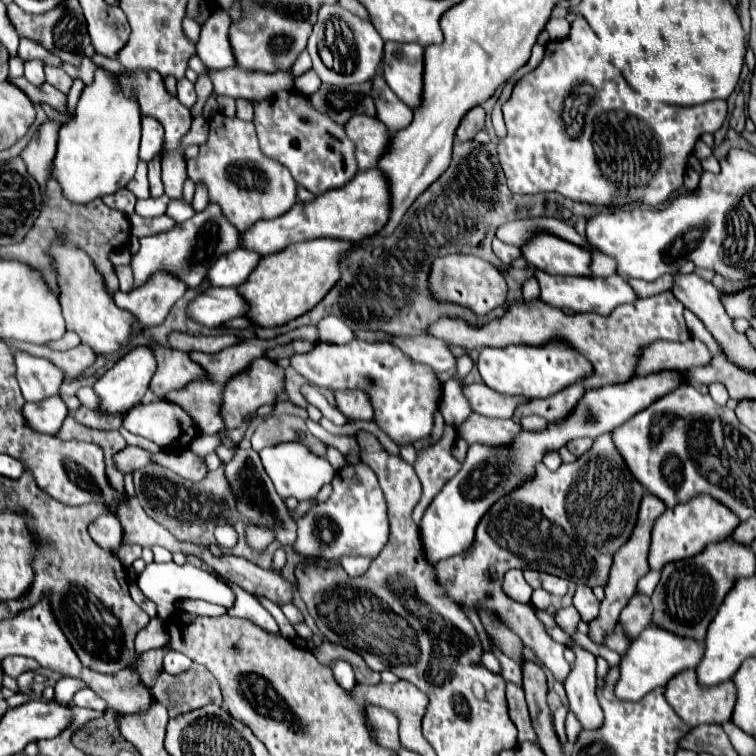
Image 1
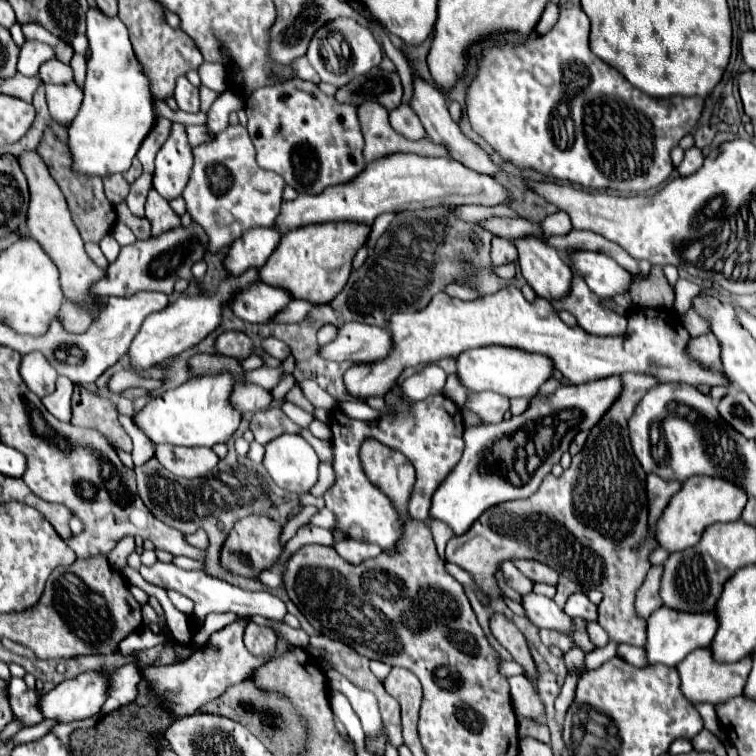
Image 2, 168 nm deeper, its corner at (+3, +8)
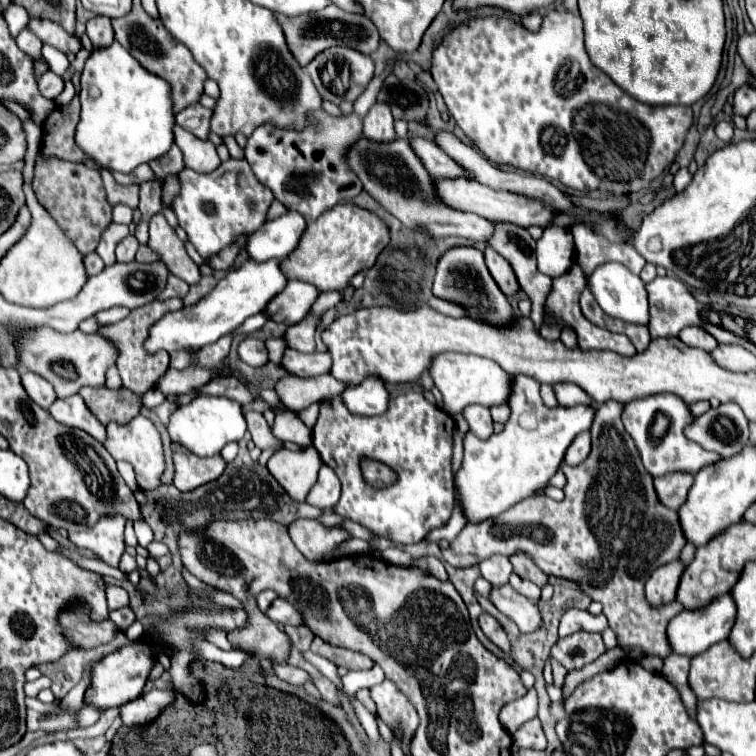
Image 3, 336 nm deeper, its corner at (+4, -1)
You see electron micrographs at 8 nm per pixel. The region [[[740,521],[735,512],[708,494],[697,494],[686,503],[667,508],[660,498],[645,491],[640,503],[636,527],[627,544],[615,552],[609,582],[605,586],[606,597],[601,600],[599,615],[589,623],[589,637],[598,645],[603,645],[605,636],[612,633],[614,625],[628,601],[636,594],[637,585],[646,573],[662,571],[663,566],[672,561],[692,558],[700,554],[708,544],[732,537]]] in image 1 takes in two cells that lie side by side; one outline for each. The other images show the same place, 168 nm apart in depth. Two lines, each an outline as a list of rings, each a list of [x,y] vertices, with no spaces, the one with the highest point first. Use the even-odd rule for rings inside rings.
[[[645,491],[643,499],[640,503],[639,516],[636,527],[632,531],[630,539],[627,544],[623,544],[619,551],[615,552],[613,558],[613,566],[609,574],[609,582],[605,586],[606,597],[601,600],[599,606],[599,615],[596,619],[589,623],[589,637],[598,645],[603,645],[605,636],[612,633],[614,625],[619,621],[619,616],[624,607],[627,606],[628,601],[636,594],[637,585],[646,573],[650,572],[649,566],[649,551],[651,546],[651,533],[654,523],[664,511],[666,511],[666,503],[660,498],[649,494]]]
[[[697,494],[686,503],[667,508],[654,523],[651,533],[648,558],[650,569],[662,571],[663,566],[669,562],[692,558],[708,544],[732,537],[740,521],[728,506],[708,494]]]

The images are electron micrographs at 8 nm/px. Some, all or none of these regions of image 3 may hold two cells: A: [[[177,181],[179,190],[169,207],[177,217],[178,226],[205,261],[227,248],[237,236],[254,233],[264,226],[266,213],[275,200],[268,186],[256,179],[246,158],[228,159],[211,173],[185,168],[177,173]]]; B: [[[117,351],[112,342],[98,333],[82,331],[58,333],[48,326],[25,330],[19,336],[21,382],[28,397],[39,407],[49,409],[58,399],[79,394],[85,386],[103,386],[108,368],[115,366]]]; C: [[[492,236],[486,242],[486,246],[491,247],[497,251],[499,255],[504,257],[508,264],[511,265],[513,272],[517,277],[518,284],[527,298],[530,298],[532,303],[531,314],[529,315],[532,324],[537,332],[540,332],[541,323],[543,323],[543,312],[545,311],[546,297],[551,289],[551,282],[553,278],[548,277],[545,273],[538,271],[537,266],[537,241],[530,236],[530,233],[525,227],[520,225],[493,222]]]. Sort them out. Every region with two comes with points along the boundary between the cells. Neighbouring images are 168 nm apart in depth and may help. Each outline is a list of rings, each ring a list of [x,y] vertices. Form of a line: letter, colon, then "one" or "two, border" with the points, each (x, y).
A: one
B: two, border (21, 369), (35, 372), (47, 380), (57, 397)
C: one

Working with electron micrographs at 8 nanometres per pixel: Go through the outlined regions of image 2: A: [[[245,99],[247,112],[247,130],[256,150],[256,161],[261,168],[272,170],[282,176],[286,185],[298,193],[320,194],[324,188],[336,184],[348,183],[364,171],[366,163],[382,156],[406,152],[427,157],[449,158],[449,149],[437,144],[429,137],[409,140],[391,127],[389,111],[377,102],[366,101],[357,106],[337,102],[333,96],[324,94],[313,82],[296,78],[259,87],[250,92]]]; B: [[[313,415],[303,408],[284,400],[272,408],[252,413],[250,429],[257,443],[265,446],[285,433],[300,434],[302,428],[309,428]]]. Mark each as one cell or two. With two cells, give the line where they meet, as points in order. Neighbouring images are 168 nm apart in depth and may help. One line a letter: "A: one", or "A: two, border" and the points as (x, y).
A: two, border (358, 107), (356, 109), (356, 116), (363, 139), (363, 159), (366, 162)
B: two, border (280, 404), (279, 407), (285, 414), (302, 427)

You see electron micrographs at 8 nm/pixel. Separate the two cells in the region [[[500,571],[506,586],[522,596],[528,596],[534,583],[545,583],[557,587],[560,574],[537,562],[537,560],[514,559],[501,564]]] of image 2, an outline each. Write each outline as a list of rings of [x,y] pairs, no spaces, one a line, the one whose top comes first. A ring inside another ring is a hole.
[[[514,559],[513,564],[517,566],[522,575],[527,576],[533,583],[545,583],[557,587],[560,574],[549,566],[537,562],[537,560],[528,559]]]
[[[505,561],[501,564],[500,571],[502,571],[502,576],[506,586],[509,586],[514,592],[522,596],[528,596],[532,591],[534,583],[529,580],[527,576],[522,575],[517,566],[513,564],[513,561]]]

